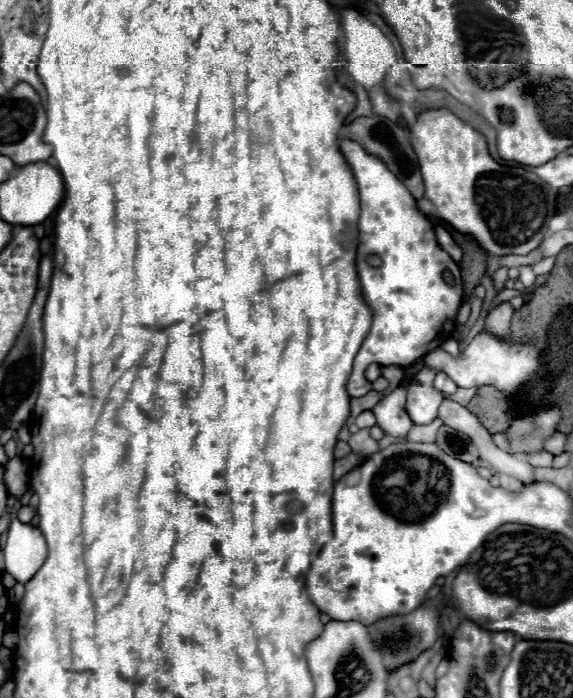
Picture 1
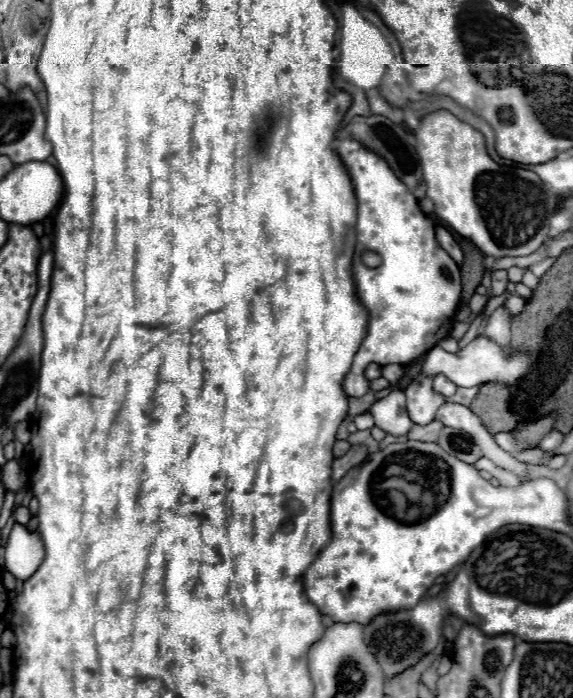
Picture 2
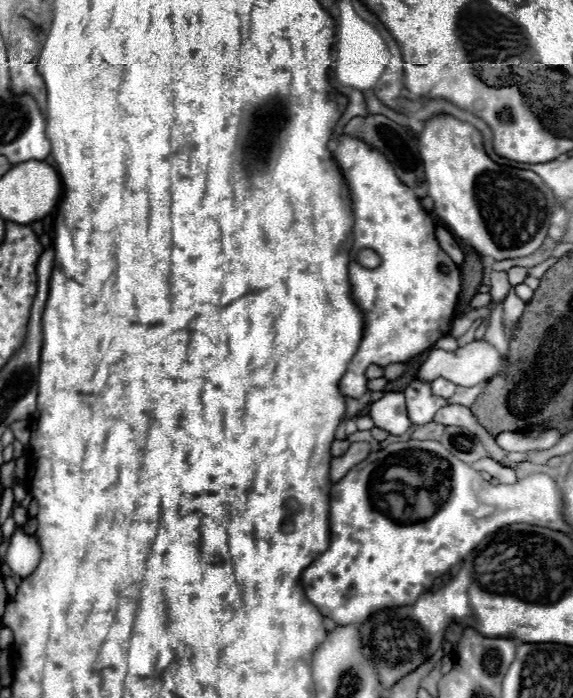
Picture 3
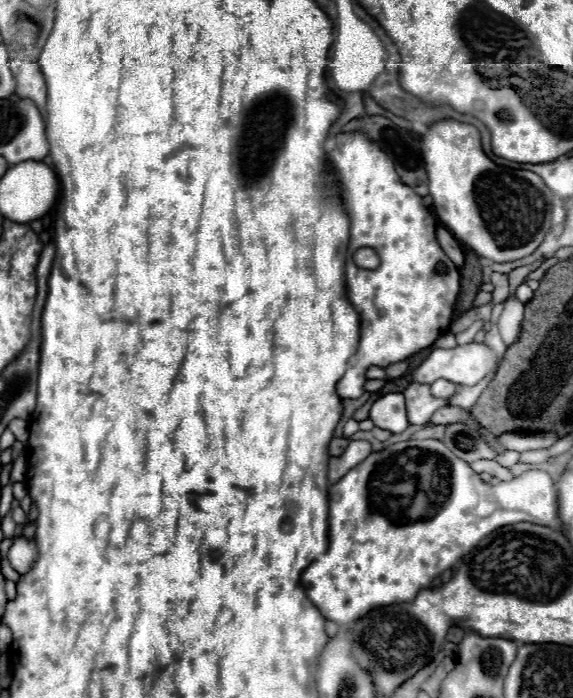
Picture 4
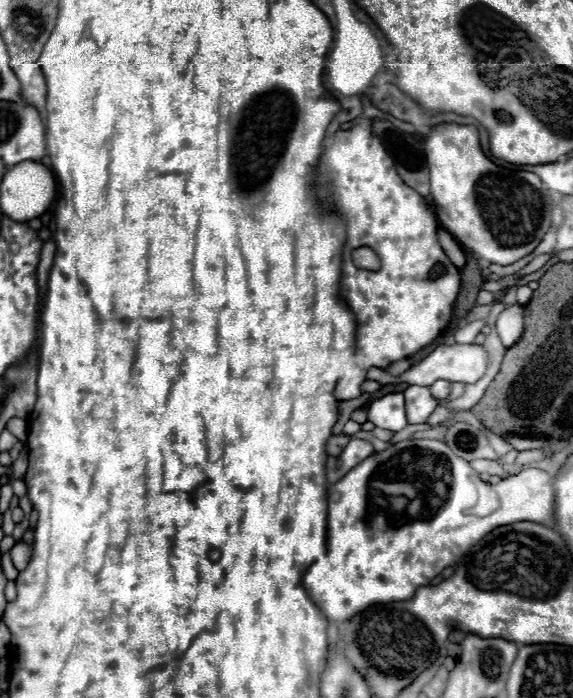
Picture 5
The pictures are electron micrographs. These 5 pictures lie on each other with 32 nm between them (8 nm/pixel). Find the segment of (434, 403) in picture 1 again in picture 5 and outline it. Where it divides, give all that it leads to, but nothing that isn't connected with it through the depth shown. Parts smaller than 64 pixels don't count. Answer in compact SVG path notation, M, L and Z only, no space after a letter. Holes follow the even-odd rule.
M406 388L406 420L408 424L424 424L426 418L442 404L432 398L430 388Z

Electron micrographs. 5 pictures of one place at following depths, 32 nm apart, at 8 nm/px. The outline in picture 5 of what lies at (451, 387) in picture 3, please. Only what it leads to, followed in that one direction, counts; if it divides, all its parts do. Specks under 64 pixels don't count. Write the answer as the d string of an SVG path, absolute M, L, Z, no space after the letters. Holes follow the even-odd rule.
M438 380L436 384L432 384L432 396L436 400L448 400L448 394L450 394L450 382L446 380Z

